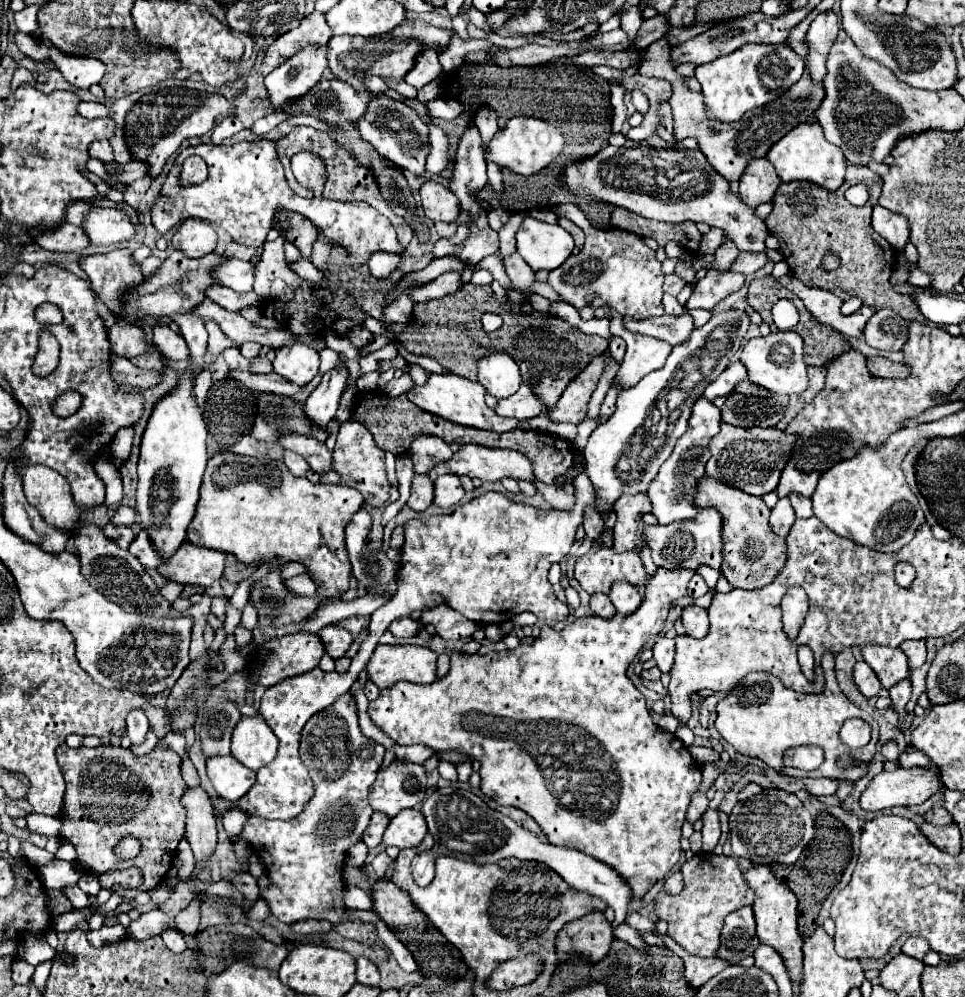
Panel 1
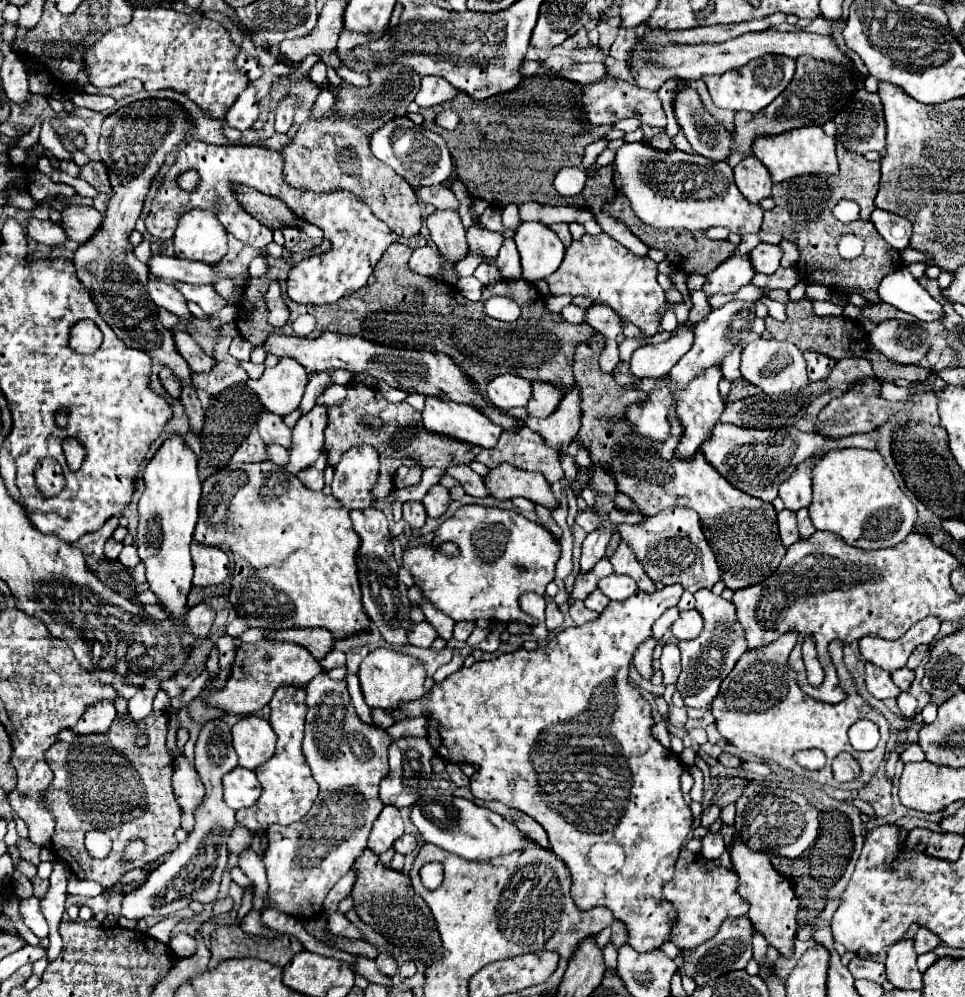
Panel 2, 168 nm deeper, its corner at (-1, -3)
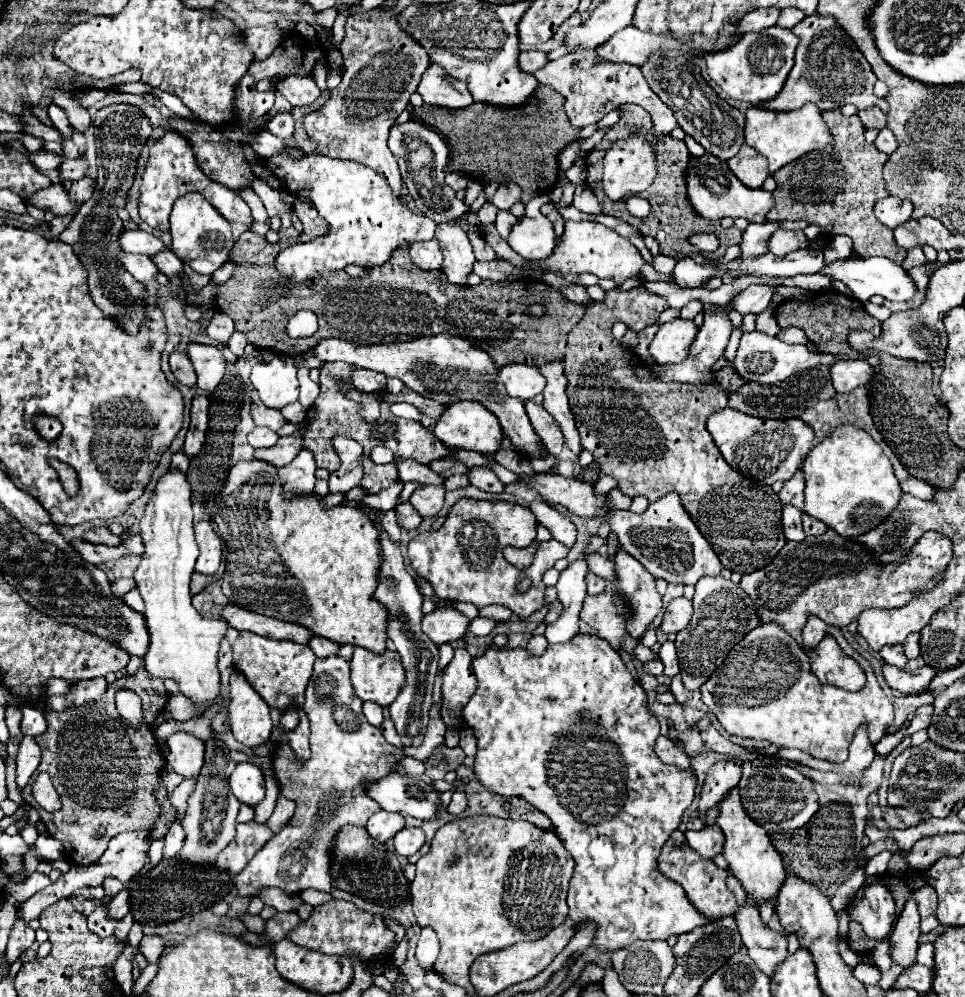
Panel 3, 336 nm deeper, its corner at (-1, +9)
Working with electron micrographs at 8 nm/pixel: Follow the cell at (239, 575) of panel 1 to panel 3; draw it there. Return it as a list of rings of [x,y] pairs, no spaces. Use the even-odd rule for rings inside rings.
[[[194,572],[194,574],[192,574],[192,584],[190,584],[190,594],[194,596],[194,594],[202,592],[202,590],[206,588],[206,584],[210,584],[210,582],[212,582],[210,576],[204,576],[204,574]]]

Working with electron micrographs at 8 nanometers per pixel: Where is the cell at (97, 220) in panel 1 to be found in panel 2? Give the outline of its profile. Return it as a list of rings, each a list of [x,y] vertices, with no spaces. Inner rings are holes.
[[[72,204],[62,212],[62,228],[66,230],[70,240],[86,244],[98,230],[102,222],[102,214],[92,206]]]

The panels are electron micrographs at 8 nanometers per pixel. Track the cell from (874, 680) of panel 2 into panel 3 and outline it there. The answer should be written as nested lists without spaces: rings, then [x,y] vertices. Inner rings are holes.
[[[882,666],[884,678],[890,684],[890,688],[908,694],[908,696],[918,696],[930,690],[930,680],[938,674],[934,668],[930,666],[922,666],[916,670],[900,670],[896,666]]]

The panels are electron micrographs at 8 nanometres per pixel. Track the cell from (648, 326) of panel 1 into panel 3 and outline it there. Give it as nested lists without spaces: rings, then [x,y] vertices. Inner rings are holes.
[[[568,284],[564,288],[564,296],[574,300],[574,302],[582,302],[582,304],[588,304],[588,294],[586,294],[586,288],[584,286],[578,286],[578,284]]]

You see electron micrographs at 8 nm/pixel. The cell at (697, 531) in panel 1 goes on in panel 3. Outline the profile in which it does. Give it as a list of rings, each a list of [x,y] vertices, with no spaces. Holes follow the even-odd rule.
[[[666,494],[656,504],[650,504],[644,514],[610,510],[608,520],[622,548],[634,556],[654,578],[662,578],[668,584],[694,586],[702,576],[718,576],[722,570],[720,558],[680,504],[678,494]]]

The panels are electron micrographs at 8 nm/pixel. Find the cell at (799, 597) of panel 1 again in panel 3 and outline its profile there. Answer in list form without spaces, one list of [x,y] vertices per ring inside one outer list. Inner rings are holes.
[[[760,624],[732,648],[724,664],[720,664],[720,668],[716,668],[700,686],[702,702],[732,736],[766,740],[782,748],[798,748],[828,762],[844,762],[854,732],[864,724],[870,726],[868,738],[876,744],[892,724],[894,710],[890,698],[880,688],[870,662],[846,642],[838,628],[832,628],[832,634],[840,648],[866,670],[868,682],[862,690],[848,692],[820,684],[810,670],[810,658],[804,648],[778,624]]]

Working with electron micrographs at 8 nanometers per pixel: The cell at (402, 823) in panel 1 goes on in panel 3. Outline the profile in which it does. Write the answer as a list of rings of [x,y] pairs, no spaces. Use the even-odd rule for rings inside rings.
[[[404,828],[394,836],[394,848],[400,856],[412,856],[424,846],[422,828]]]

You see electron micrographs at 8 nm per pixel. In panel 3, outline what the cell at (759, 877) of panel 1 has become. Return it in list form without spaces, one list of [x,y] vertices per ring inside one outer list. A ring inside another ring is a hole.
[[[732,788],[724,800],[718,804],[720,816],[716,818],[716,824],[722,828],[726,842],[724,842],[724,858],[730,864],[730,872],[740,880],[744,890],[748,892],[750,900],[756,904],[762,904],[764,900],[776,900],[778,888],[784,882],[784,866],[782,866],[782,856],[778,850],[772,846],[766,830],[758,826],[742,808],[738,788]]]

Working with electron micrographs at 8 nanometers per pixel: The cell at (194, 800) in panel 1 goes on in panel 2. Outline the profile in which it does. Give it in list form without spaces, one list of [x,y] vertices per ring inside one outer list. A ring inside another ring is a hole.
[[[184,756],[174,760],[174,768],[176,768],[174,778],[172,778],[174,796],[182,810],[182,828],[190,834],[196,824],[194,812],[200,800],[204,800],[204,784],[200,782],[194,766]]]

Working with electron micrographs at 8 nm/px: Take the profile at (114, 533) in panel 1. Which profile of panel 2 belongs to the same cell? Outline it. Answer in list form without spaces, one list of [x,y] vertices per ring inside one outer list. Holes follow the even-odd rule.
[[[108,540],[106,542],[106,546],[104,546],[104,556],[106,558],[110,558],[110,560],[116,560],[118,556],[120,556],[120,552],[122,552],[122,548],[124,548],[124,544],[122,542],[116,542],[116,540]]]

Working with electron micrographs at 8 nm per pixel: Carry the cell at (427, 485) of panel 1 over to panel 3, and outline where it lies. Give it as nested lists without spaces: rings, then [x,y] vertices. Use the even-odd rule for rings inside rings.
[[[408,502],[396,506],[396,518],[398,518],[398,526],[404,530],[416,530],[422,522],[422,516]]]

